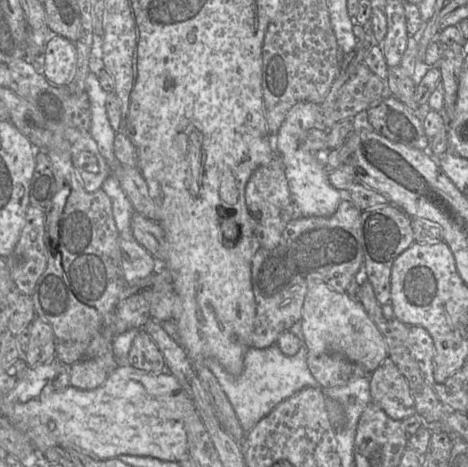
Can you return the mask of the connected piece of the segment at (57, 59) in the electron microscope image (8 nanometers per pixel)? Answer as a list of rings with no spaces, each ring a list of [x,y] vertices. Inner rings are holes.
[[[50,36],[44,49],[41,72],[53,85],[66,86],[73,79],[76,60],[74,42],[62,36]]]

